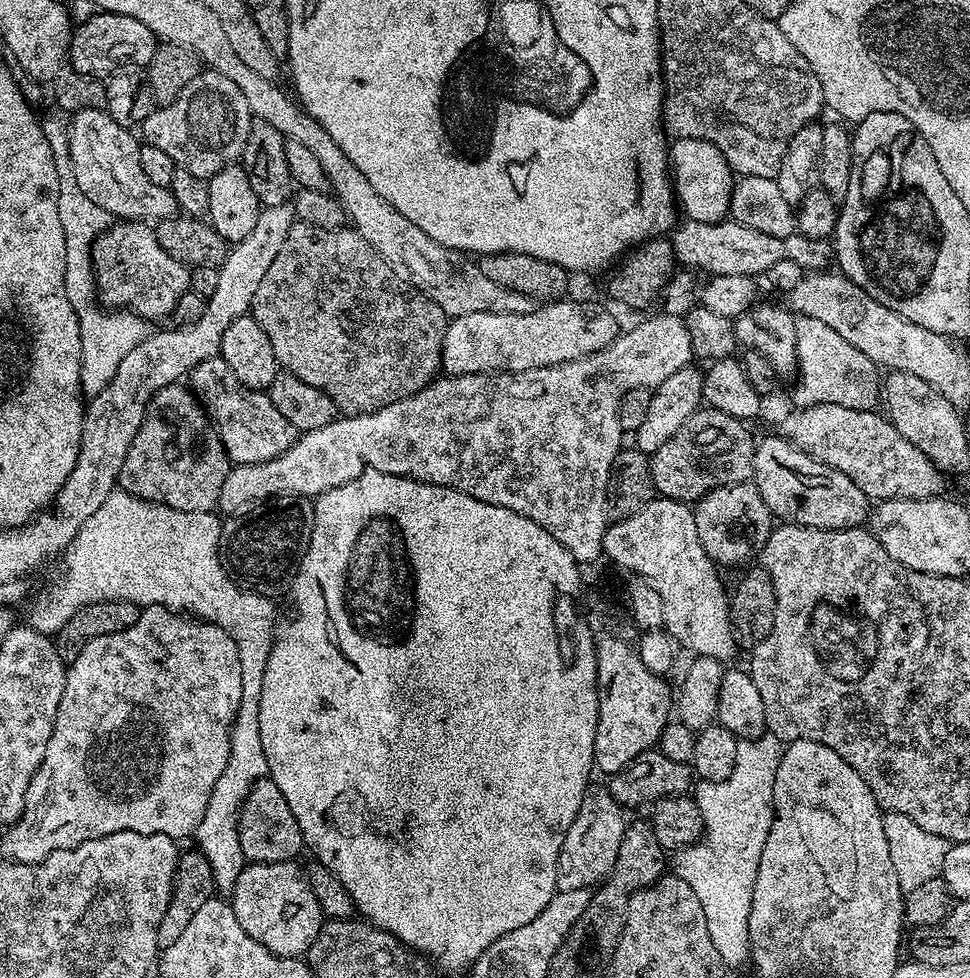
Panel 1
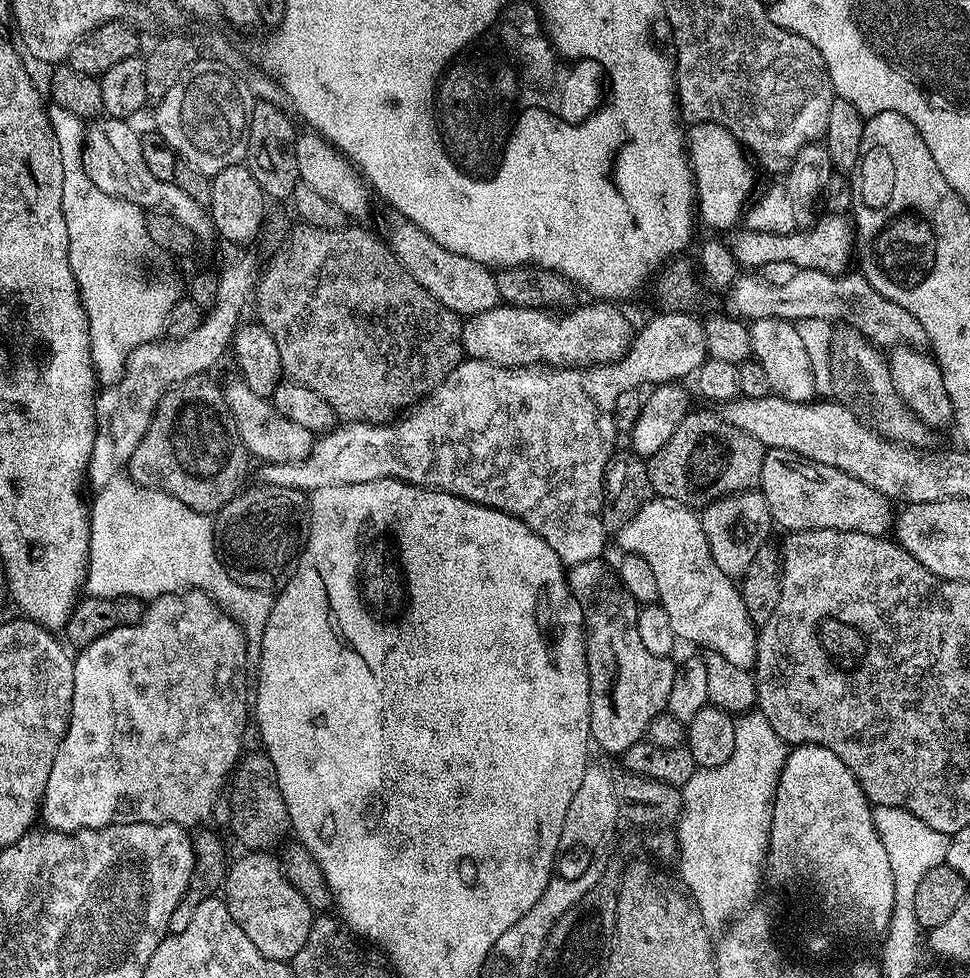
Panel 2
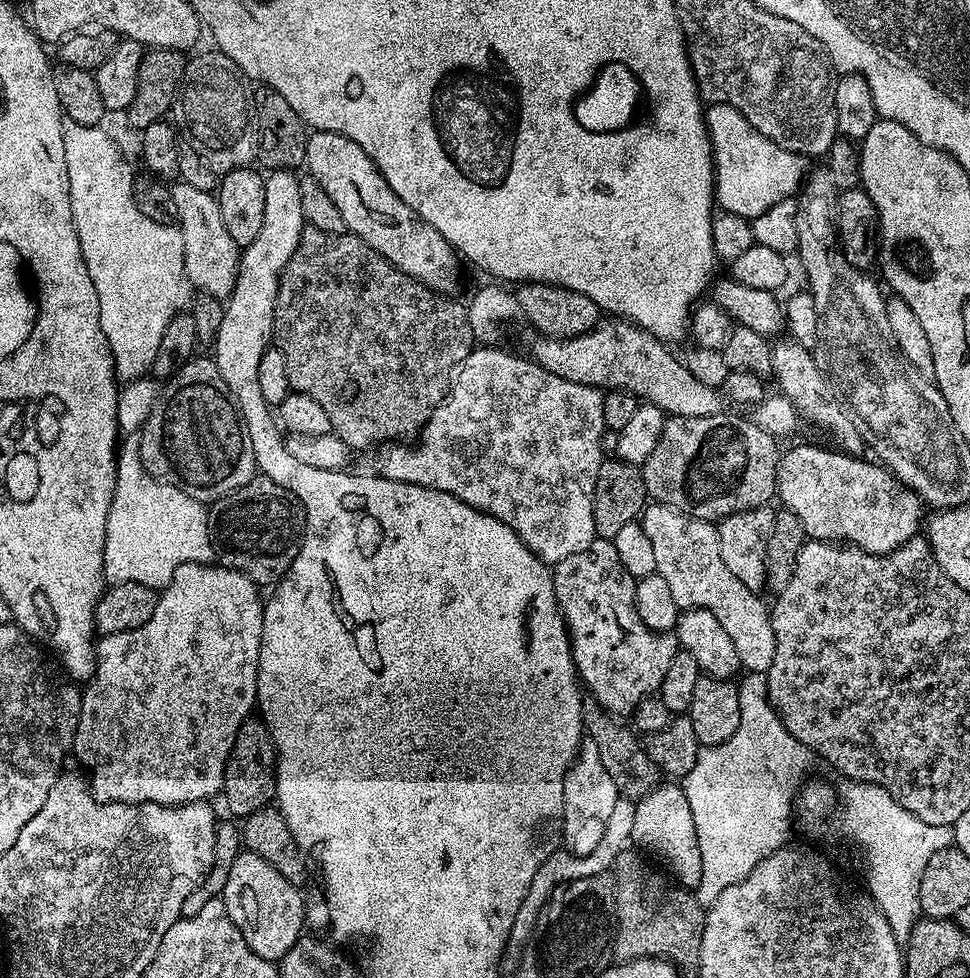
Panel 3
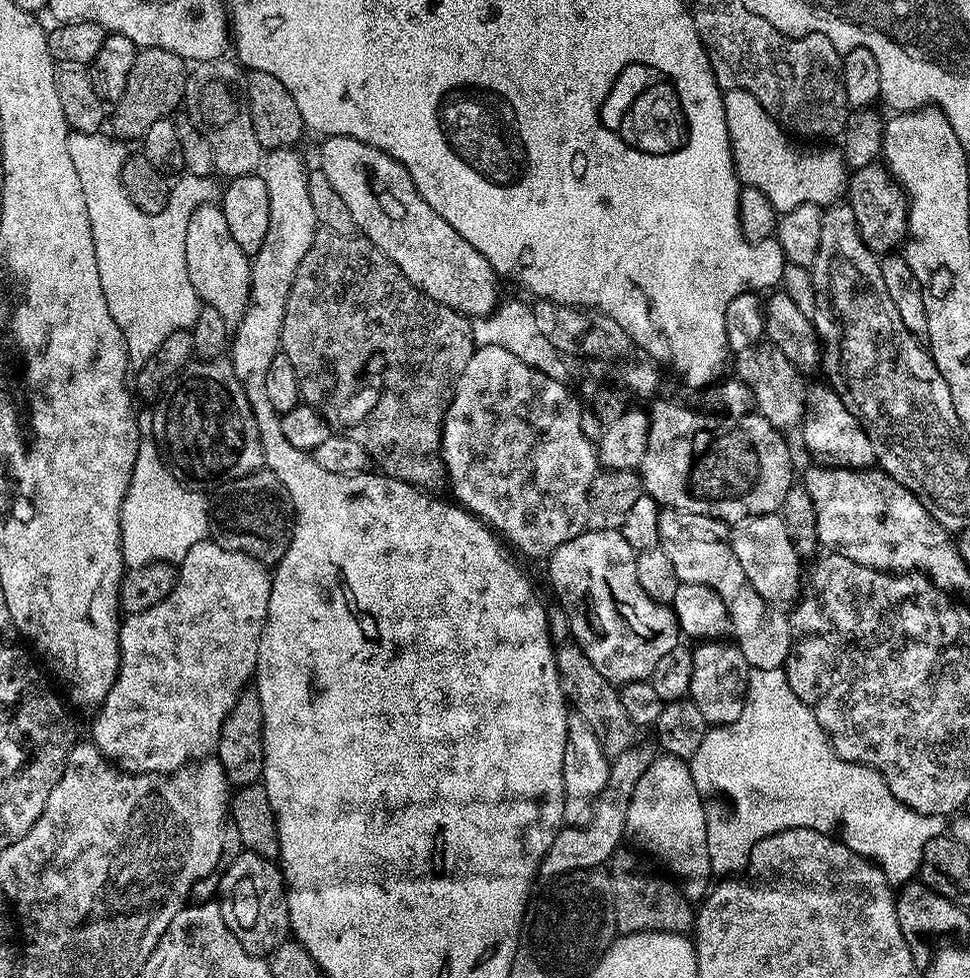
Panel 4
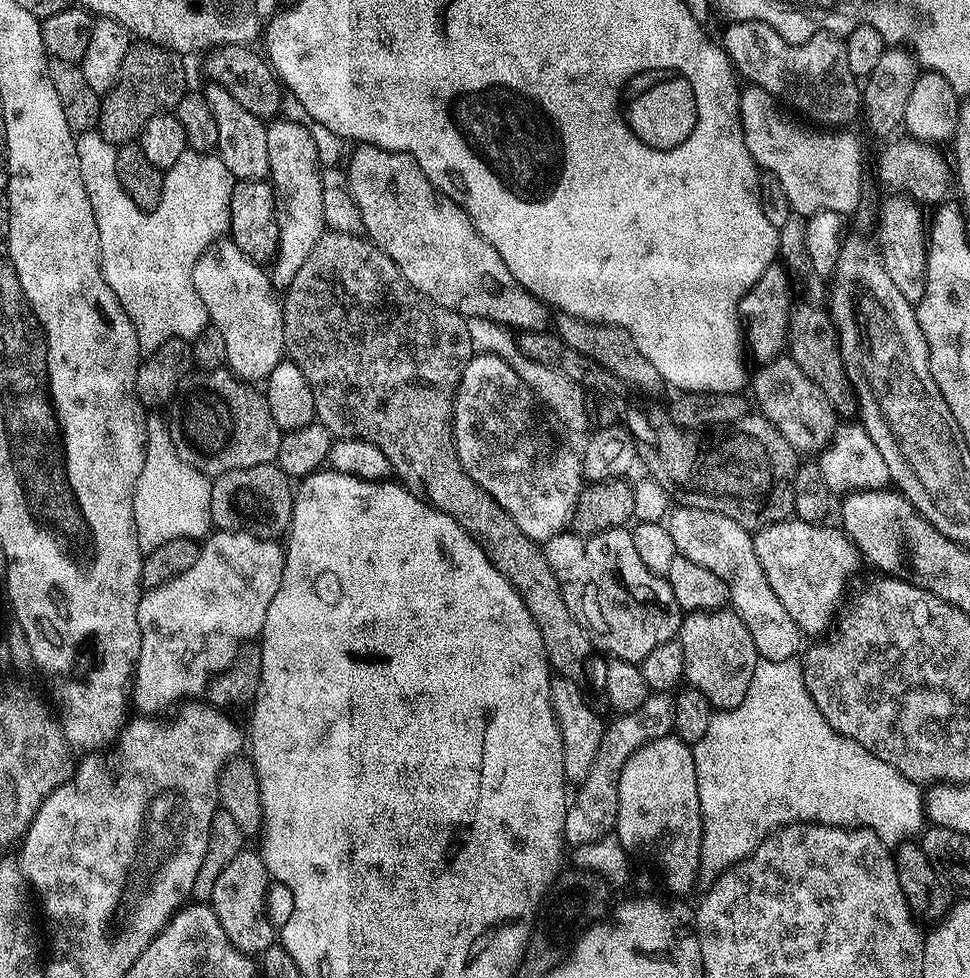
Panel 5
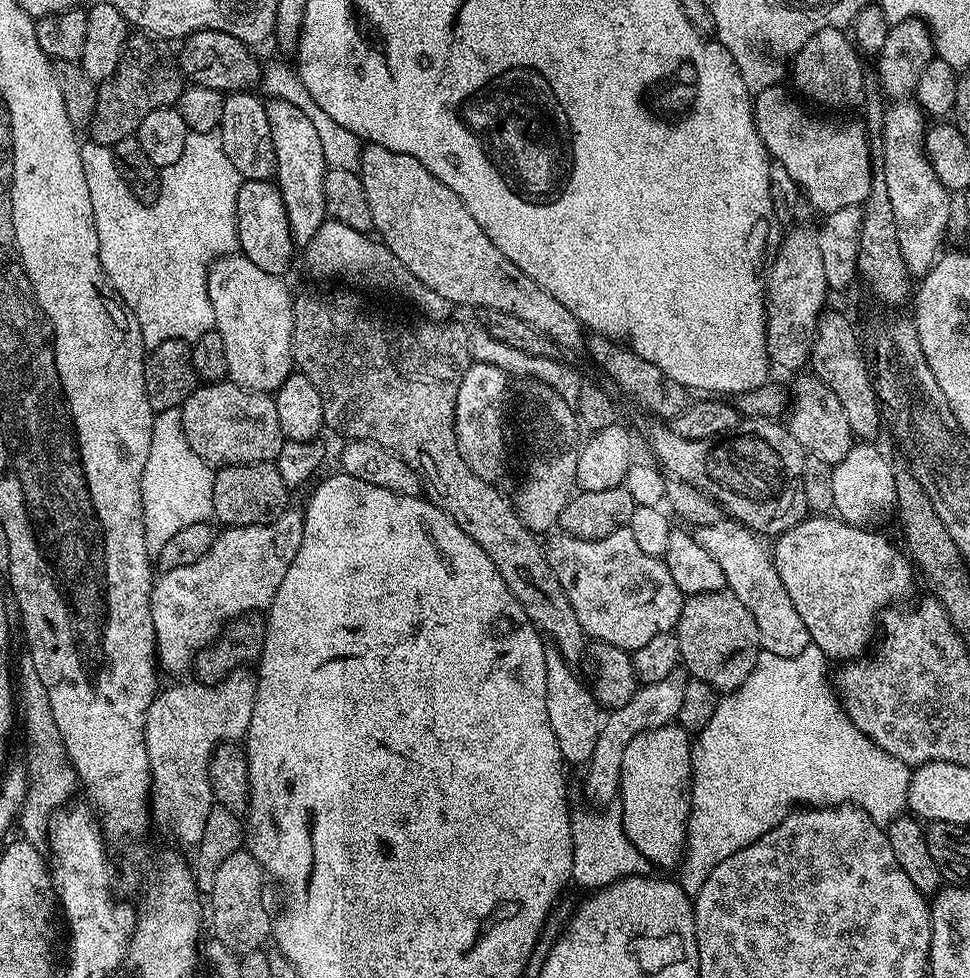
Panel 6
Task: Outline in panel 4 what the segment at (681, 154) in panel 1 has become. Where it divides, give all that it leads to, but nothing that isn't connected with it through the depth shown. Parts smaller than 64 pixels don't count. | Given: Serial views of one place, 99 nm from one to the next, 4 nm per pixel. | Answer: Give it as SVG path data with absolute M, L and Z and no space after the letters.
M727 89L724 92L724 109L732 161L741 185L762 190L778 214L803 204L827 206L837 203L845 195L850 169L839 147L803 148L795 144L800 142L781 128L780 123L764 109L762 102L746 90Z

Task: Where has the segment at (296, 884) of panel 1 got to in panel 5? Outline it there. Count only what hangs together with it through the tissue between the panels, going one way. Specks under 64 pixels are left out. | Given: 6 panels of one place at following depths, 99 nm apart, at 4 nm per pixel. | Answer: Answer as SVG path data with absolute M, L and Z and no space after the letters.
M245 850L236 855L234 862L218 874L218 882L214 882L214 894L210 906L222 926L226 930L226 938L239 952L262 954L273 947L278 932L272 928L272 920L268 917L268 884L270 877L264 864L263 855L259 851Z

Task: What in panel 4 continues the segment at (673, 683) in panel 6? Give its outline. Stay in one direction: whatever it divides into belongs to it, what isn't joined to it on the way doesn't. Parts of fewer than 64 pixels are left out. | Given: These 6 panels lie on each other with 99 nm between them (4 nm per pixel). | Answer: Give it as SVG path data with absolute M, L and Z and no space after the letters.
M633 746L621 756L611 761L608 770L608 787L596 799L590 822L583 826L565 826L554 838L550 850L546 850L546 858L540 864L540 876L555 878L564 876L574 870L598 868L607 865L616 849L621 847L628 831L627 814L630 798L634 794L634 786L638 786L638 778L651 766L654 752L648 748Z

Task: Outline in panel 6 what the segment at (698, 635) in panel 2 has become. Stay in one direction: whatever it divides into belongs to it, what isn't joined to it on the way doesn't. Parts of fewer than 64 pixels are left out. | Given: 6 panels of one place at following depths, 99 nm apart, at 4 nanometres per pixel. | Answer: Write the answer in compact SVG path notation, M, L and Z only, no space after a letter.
M717 518L712 524L701 524L695 529L696 541L722 566L722 574L726 574L727 591L732 592L754 614L754 622L758 624L760 646L763 651L778 654L782 658L790 658L802 654L810 646L806 622L798 618L798 610L794 610L794 602L786 594L782 580L772 562L772 553L765 541L750 528L730 518Z

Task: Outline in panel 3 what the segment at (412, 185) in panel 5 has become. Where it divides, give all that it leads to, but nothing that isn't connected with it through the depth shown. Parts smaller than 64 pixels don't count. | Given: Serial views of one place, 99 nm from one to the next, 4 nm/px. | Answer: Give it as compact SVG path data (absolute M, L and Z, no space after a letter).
M313 131L308 137L306 154L304 155L307 175L312 176L326 194L338 206L342 214L345 229L351 235L362 238L378 254L382 254L388 261L401 268L410 278L419 284L425 284L433 292L452 294L460 284L461 257L455 248L434 230L422 217L382 178L372 156L362 150L354 142L350 142L342 134L333 132Z

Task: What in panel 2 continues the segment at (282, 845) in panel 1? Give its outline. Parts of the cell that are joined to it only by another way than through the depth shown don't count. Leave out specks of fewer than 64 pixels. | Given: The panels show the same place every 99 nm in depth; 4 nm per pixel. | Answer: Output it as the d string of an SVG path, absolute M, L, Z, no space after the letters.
M257 750L241 755L231 777L228 808L232 811L232 832L240 839L241 849L270 850L282 836L289 835L286 802L278 786L278 774L267 752Z

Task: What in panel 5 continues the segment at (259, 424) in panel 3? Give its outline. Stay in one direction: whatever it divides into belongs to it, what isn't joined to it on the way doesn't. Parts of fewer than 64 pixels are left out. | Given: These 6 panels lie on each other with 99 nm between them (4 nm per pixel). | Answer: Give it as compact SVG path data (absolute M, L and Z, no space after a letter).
M276 118L267 125L266 154L268 155L268 176L274 194L274 214L278 226L276 254L270 264L270 279L273 289L287 290L294 282L294 274L302 267L302 262L314 250L314 242L325 232L322 214L322 166L316 160L318 150L314 150L314 140L310 138L305 125Z

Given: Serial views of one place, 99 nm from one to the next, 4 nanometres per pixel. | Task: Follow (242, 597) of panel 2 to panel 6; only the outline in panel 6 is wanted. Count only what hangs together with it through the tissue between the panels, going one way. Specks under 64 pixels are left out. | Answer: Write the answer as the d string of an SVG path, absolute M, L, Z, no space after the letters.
M179 408L162 410L152 417L150 454L146 454L146 470L142 470L140 493L144 537L152 554L159 554L162 546L166 546L178 530L205 523L213 515L214 468L190 450L190 442L186 442L186 434L182 430Z

